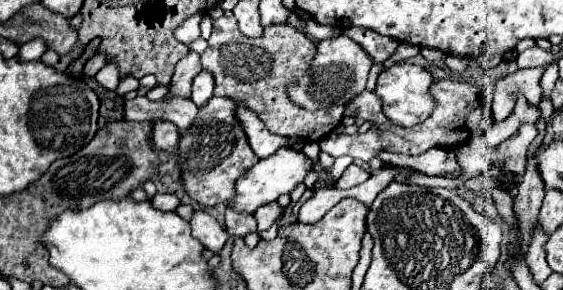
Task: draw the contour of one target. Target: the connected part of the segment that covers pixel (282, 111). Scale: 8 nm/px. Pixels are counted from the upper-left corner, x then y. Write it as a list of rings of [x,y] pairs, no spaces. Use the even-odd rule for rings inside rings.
[[[222,16],[214,22],[208,48],[200,56],[202,68],[214,76],[214,96],[244,100],[266,124],[272,134],[298,136],[308,142],[318,142],[328,136],[334,126],[342,122],[344,108],[328,106],[306,110],[294,104],[288,96],[288,84],[302,78],[316,56],[316,44],[294,26],[268,26],[260,38],[246,38],[240,34],[234,16]]]

